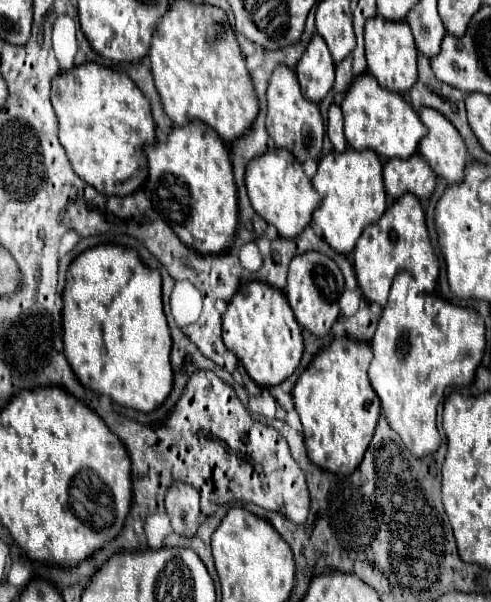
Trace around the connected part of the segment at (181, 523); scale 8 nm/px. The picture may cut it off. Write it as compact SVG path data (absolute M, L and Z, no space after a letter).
M173 483L165 495L165 509L175 533L193 537L199 525L199 493L193 485Z

